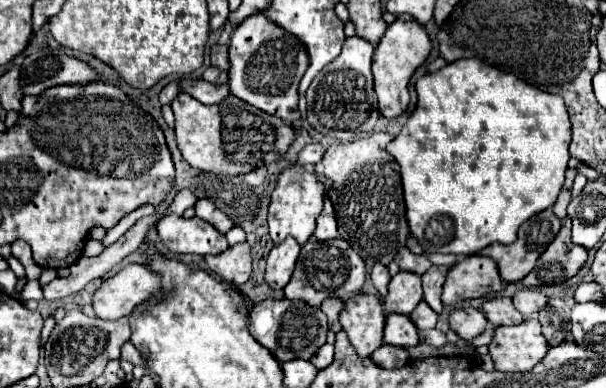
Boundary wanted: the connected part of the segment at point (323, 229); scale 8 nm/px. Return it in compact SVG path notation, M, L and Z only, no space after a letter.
M325 196L325 208L323 212L319 214L317 218L317 230L315 230L315 238L325 242L325 240L331 240L331 238L337 238L339 232L337 232L337 220L335 220L335 210L333 210L333 204L329 200L329 196Z

